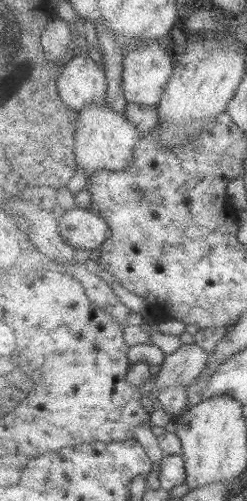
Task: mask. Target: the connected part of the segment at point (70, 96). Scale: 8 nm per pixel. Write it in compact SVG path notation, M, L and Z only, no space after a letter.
M73 56L56 85L61 99L78 112L86 105L107 102L107 75L90 57Z

